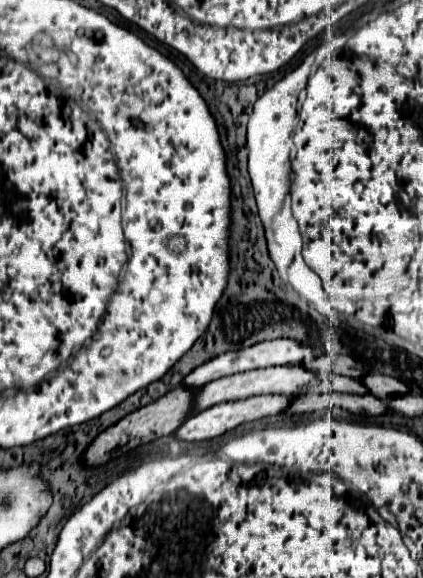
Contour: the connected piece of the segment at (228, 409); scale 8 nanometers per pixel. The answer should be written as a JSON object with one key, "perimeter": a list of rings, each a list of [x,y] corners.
{"perimeter":[[[269,394],[269,396],[253,396],[253,398],[245,398],[245,400],[239,400],[239,402],[223,402],[223,404],[217,404],[217,406],[211,406],[203,412],[197,412],[193,414],[191,418],[185,420],[185,424],[175,432],[177,438],[181,440],[209,440],[209,438],[215,438],[215,436],[221,436],[223,432],[243,424],[243,422],[251,422],[251,420],[259,420],[263,416],[273,416],[273,414],[281,414],[283,410],[287,410],[291,406],[295,398],[293,396],[285,396],[285,394]]]}

